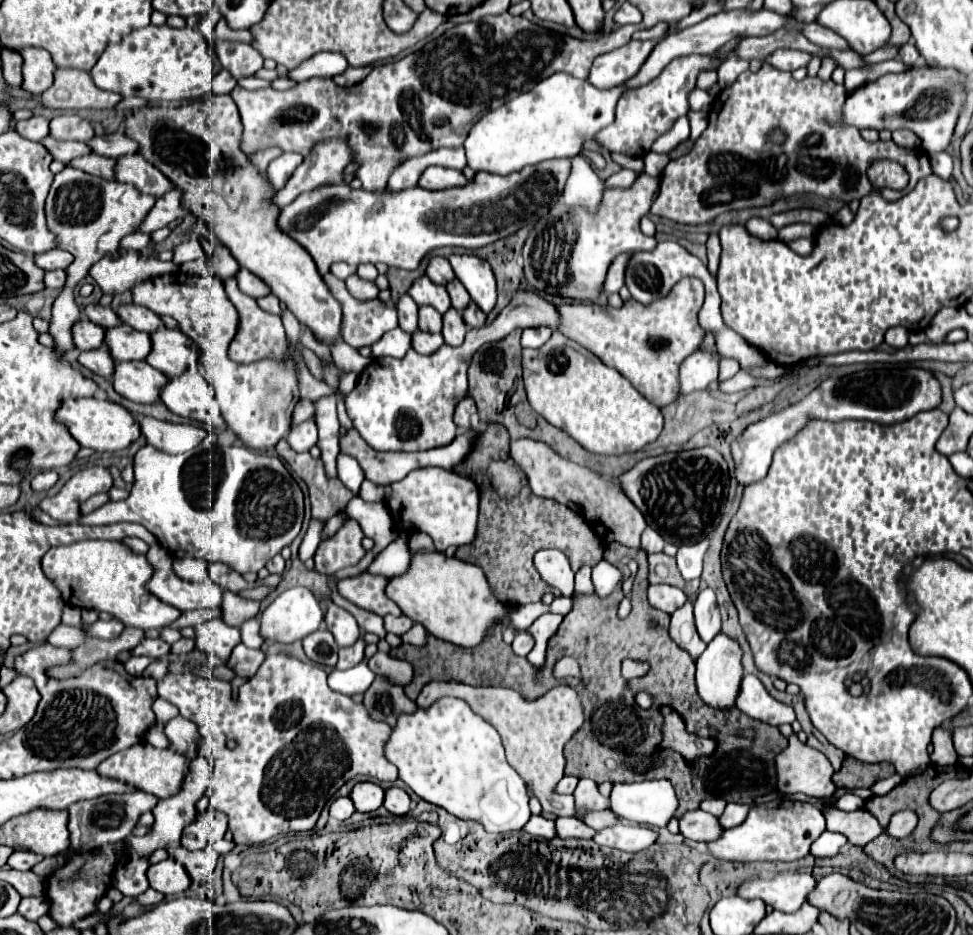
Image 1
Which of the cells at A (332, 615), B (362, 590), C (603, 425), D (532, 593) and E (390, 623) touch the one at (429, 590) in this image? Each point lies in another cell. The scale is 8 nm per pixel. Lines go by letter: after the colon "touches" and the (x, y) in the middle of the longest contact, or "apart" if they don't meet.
A: apart
B: touches (392, 597)
C: apart
D: touches (491, 587)
E: touches (408, 616)

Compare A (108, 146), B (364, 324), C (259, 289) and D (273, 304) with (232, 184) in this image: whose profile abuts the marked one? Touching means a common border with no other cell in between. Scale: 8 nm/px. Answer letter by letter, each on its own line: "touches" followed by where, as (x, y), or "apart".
A: touches (133, 139)
B: touches (338, 301)
C: touches (257, 276)
D: touches (276, 296)

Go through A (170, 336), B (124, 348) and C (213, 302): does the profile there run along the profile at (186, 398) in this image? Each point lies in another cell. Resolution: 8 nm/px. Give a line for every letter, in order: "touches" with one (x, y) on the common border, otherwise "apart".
A: touches (179, 375)
B: apart
C: touches (217, 402)

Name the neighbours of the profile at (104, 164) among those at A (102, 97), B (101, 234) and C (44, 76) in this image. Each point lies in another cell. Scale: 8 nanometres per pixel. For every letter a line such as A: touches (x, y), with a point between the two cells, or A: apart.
A: apart
B: touches (89, 173)
C: apart

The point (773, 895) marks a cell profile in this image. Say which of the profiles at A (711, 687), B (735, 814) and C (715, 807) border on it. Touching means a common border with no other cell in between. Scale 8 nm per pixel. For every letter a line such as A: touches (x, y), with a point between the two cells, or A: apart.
A: apart
B: apart
C: apart

